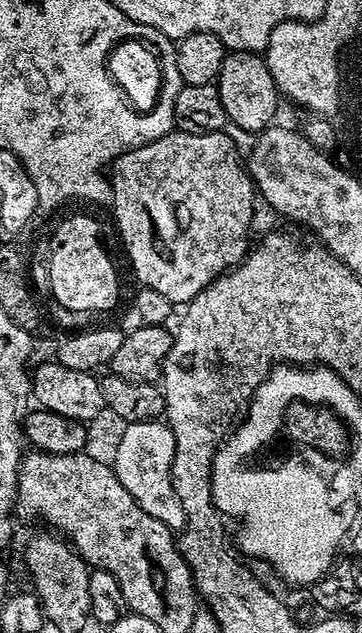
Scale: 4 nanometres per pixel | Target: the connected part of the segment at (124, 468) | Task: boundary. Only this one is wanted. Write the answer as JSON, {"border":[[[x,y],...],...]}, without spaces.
{"border":[[[158,418],[147,422],[125,424],[121,437],[117,440],[117,449],[113,452],[111,467],[113,473],[123,482],[127,494],[151,514],[151,518],[159,518],[163,526],[174,530],[185,527],[183,506],[175,494],[175,486],[171,482],[171,462],[175,458],[175,434],[164,419]]]}

